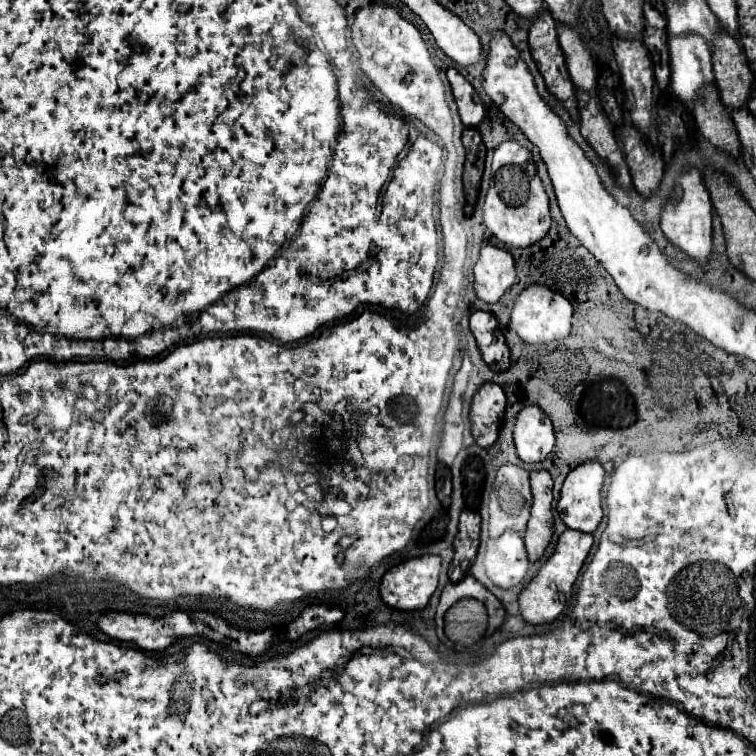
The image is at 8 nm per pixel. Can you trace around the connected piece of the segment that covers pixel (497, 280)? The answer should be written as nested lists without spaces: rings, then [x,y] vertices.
[[[484,246],[474,266],[474,290],[484,302],[498,302],[516,280],[512,256],[498,246]]]

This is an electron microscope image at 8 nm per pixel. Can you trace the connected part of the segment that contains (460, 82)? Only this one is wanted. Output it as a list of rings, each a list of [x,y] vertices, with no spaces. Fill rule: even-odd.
[[[448,68],[448,82],[452,86],[456,104],[458,104],[458,114],[464,122],[464,126],[478,126],[484,120],[484,104],[476,90],[470,86],[470,82],[456,70]]]

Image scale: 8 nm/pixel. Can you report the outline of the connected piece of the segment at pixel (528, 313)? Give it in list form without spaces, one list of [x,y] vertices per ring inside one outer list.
[[[530,284],[516,296],[510,314],[510,326],[528,344],[548,344],[554,340],[562,340],[570,334],[572,304],[566,296],[550,290],[546,284]]]

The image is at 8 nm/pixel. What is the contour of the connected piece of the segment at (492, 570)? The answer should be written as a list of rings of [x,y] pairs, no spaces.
[[[506,530],[500,538],[488,540],[484,566],[488,578],[500,588],[512,588],[522,582],[530,562],[522,534]]]

